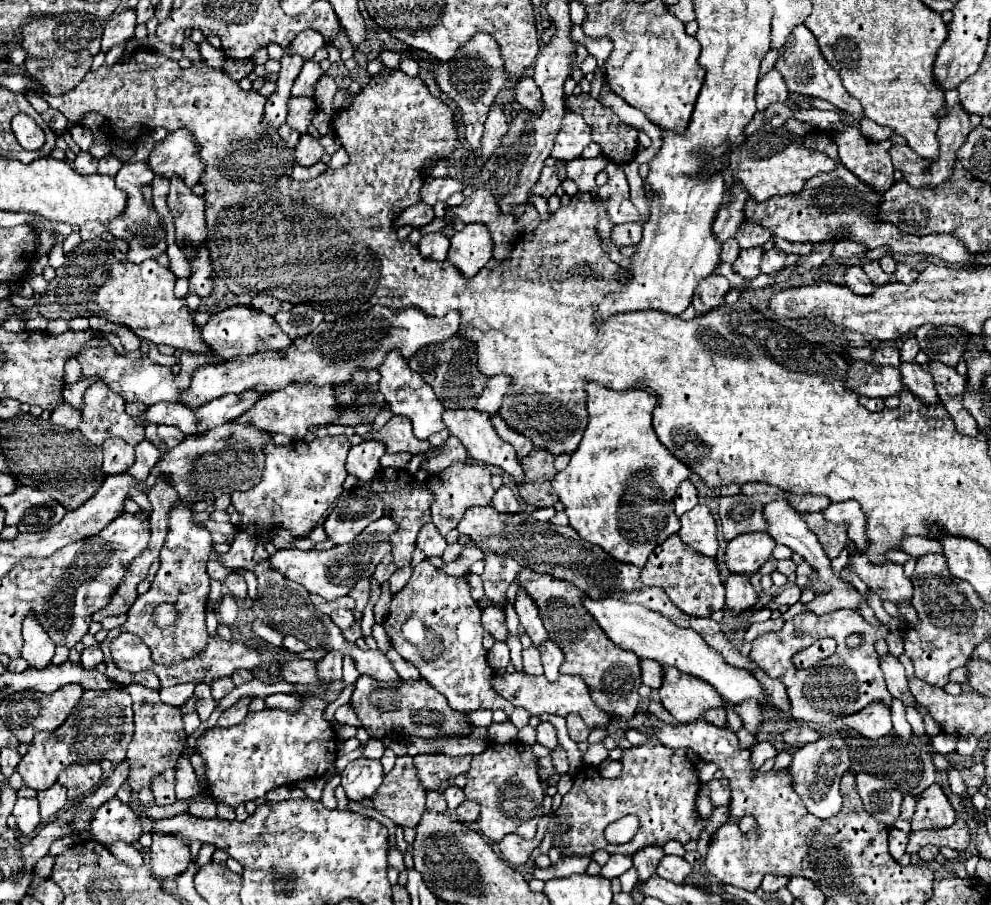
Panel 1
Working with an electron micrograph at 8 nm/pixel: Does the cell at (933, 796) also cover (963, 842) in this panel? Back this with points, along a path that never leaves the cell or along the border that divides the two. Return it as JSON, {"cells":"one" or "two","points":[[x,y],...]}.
{"cells":"two","points":[[912,831],[918,832],[921,830],[948,828],[949,826],[951,826],[951,824],[953,824],[953,822],[955,822],[956,819]]}

